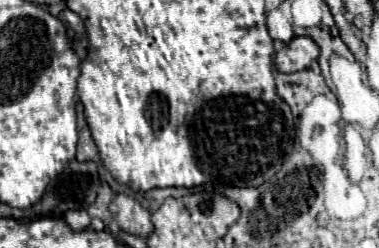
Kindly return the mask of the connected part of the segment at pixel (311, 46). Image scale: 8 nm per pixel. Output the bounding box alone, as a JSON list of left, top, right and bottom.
[275,36,319,74]

